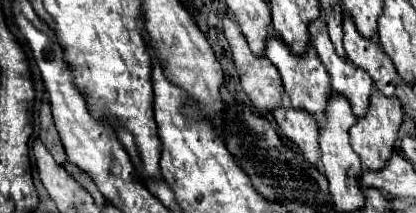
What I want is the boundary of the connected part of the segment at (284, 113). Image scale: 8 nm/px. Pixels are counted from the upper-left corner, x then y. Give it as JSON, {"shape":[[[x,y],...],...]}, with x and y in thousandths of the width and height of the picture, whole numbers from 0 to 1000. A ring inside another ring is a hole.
{"shape":[[[683,469],[678,498],[659,507],[654,545],[673,582],[678,629],[716,676],[716,695],[731,714],[740,761],[760,770],[769,732],[760,667],[760,563],[740,526],[697,498],[692,469]]]}

